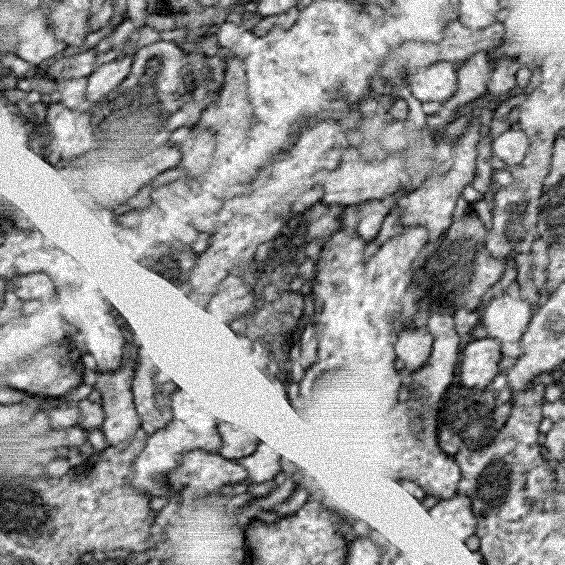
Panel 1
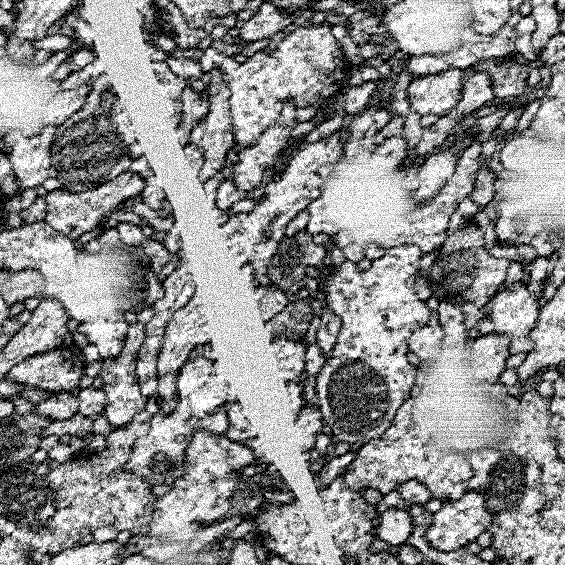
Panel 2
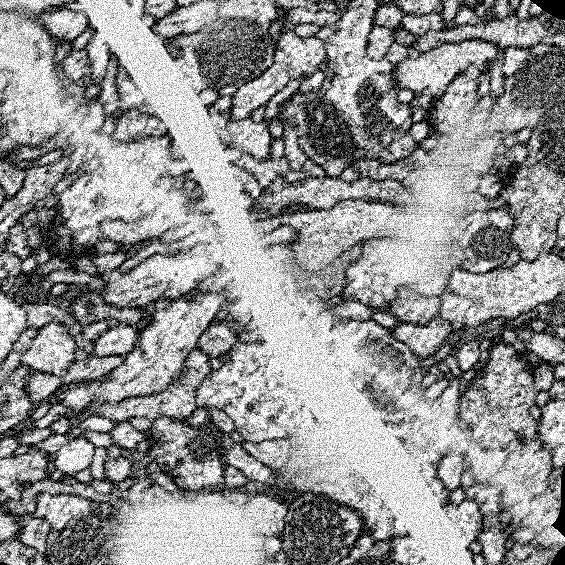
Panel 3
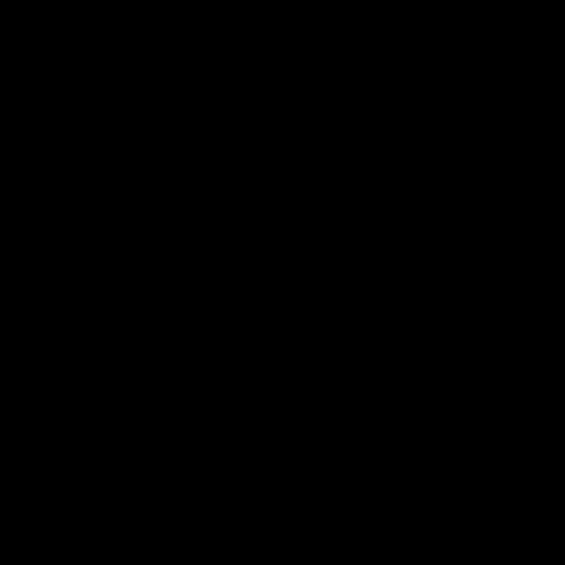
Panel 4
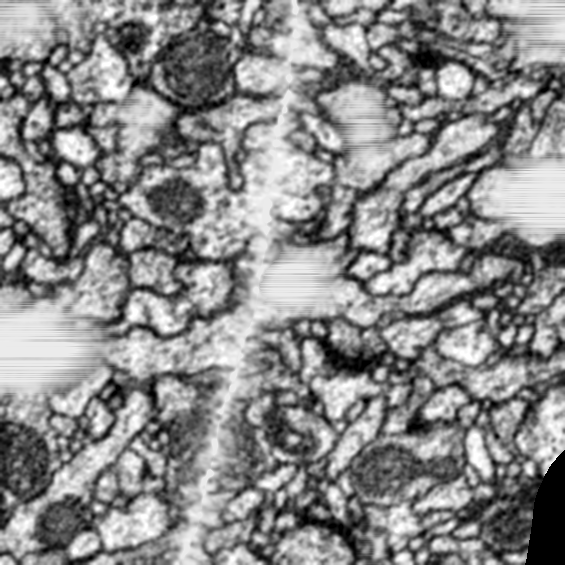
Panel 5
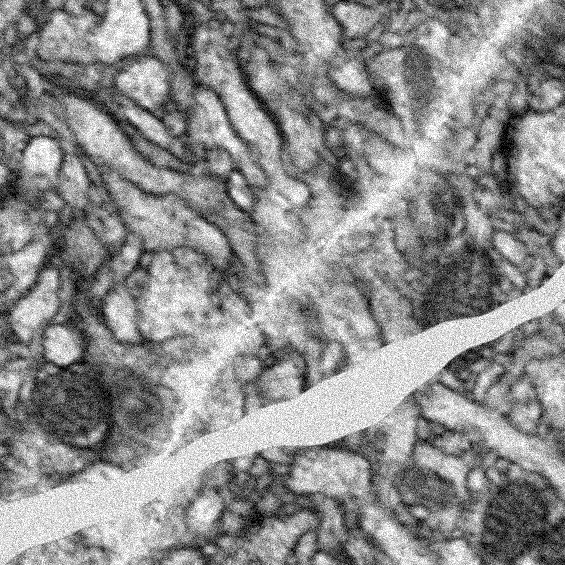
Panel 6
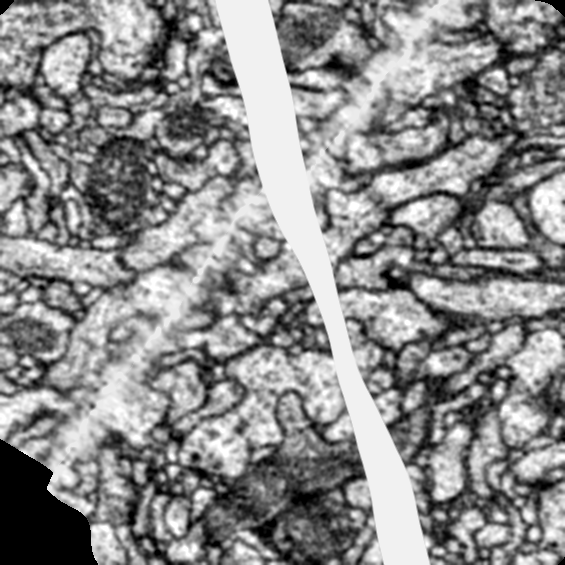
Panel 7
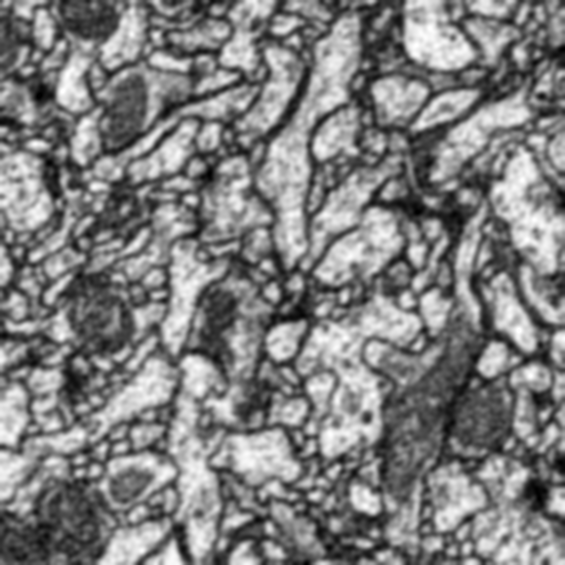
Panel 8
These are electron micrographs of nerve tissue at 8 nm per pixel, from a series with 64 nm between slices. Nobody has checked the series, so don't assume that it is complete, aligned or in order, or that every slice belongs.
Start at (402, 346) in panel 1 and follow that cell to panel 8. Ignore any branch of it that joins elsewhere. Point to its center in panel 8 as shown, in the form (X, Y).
(434, 307)

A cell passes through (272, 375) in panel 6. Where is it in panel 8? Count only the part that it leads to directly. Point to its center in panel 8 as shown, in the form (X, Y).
(290, 412)

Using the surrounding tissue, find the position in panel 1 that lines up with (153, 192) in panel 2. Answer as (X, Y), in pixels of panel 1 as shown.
(196, 162)

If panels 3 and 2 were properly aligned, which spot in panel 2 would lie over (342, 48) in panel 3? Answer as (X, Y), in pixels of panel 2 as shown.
(49, 248)

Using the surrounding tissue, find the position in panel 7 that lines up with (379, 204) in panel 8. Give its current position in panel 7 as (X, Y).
(414, 292)

